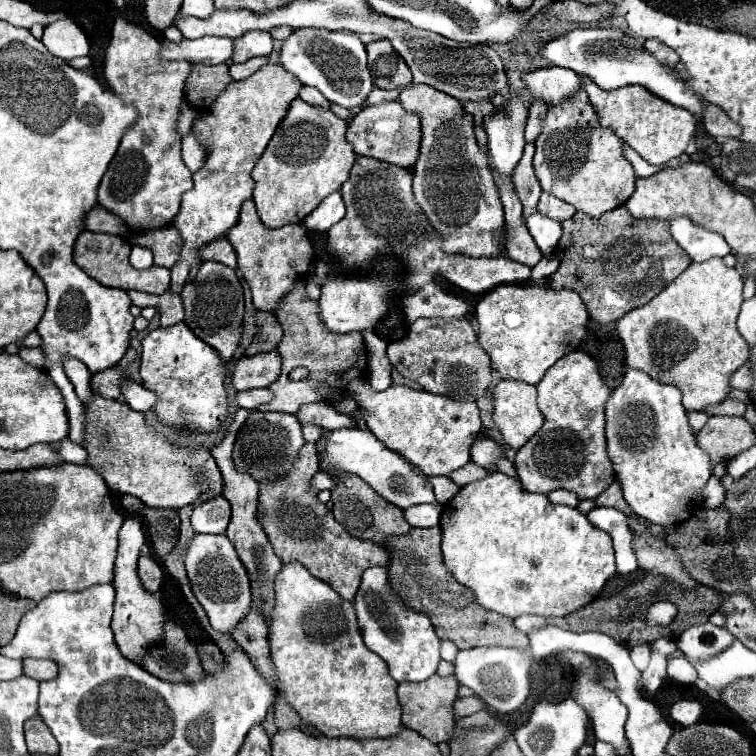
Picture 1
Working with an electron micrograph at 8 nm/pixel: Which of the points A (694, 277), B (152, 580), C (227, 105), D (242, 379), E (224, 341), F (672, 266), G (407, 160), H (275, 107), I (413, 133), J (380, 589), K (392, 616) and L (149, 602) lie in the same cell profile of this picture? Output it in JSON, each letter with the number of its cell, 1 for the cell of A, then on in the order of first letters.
{"A":1,"B":2,"C":3,"D":4,"E":5,"F":6,"G":7,"H":3,"I":7,"J":8,"K":8,"L":9}

